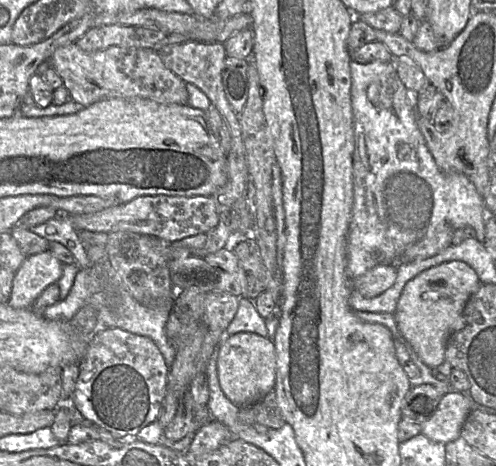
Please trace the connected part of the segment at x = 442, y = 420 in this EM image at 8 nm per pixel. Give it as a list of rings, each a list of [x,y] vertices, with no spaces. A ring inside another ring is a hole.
[[[446,393],[433,415],[420,424],[421,434],[434,442],[452,442],[460,437],[462,426],[471,411],[466,393]]]

